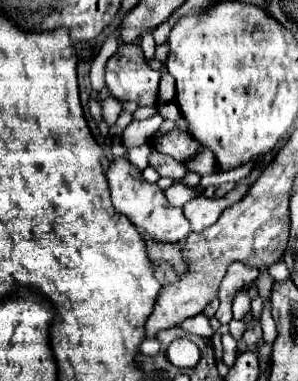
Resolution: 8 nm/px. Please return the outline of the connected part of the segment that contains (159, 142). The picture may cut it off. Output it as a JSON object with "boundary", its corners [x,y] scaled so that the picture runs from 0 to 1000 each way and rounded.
{"boundary":[[[581,339],[560,349],[537,344],[537,354],[530,352],[523,344],[510,357],[520,394],[581,409],[601,425],[634,420],[674,394],[674,378],[624,344]]]}

